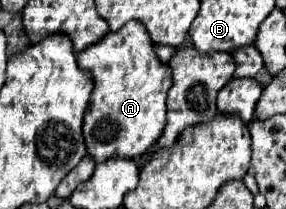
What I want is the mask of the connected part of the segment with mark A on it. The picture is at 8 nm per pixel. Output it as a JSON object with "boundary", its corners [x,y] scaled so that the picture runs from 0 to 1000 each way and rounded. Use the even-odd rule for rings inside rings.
{"boundary":[[[458,96],[416,153],[381,153],[339,211],[283,239],[269,297],[318,344],[332,392],[290,574],[304,727],[332,775],[367,775],[395,746],[486,756],[577,612],[577,478],[598,421],[598,316],[549,278],[514,134]]]}

